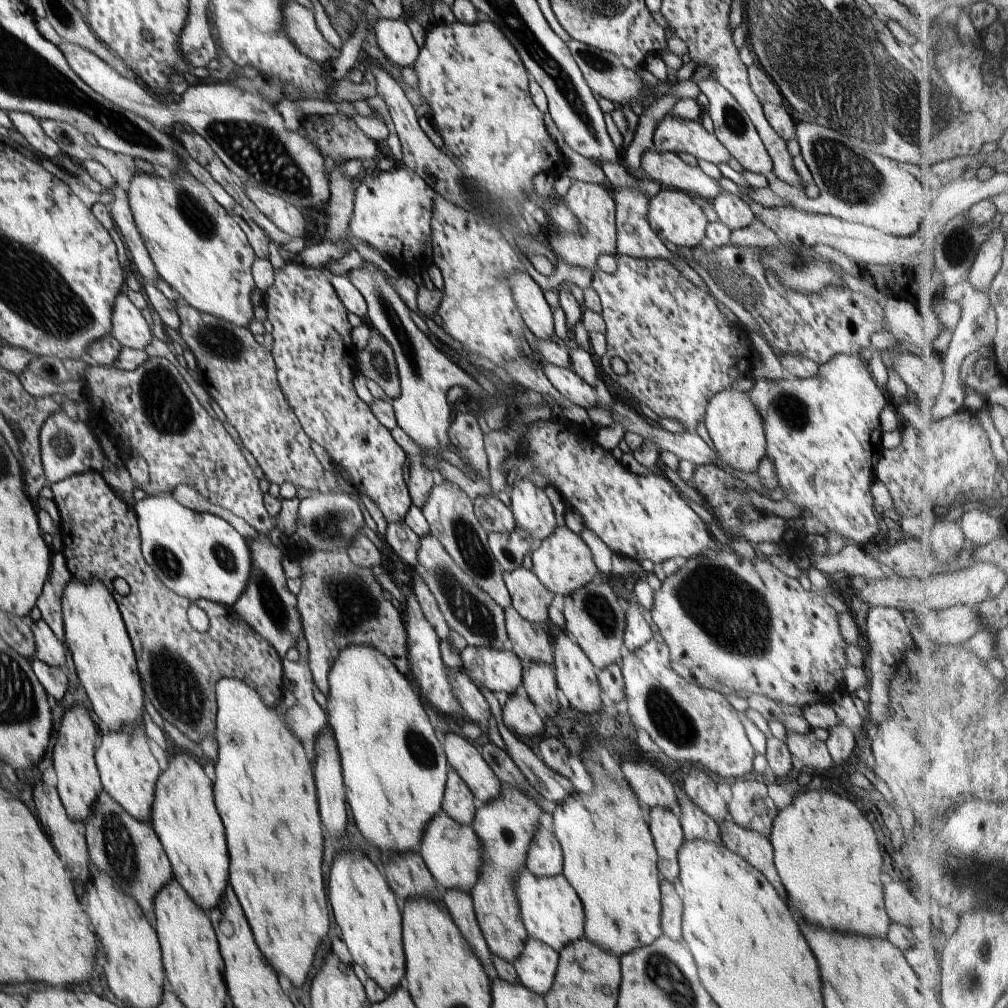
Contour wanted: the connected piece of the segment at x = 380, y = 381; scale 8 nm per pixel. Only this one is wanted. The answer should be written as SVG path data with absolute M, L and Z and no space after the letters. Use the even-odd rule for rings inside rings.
M371 329L368 344L361 351L355 352L355 357L358 372L376 382L392 400L401 393L393 348L376 329Z

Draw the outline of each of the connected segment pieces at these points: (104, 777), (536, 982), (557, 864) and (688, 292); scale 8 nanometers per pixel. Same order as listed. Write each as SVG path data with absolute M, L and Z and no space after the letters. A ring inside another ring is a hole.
M132 723L122 727L120 731L104 731L100 746L95 750L95 761L103 789L113 796L128 814L140 821L150 822L155 784L161 770L148 747L148 739L142 723Z
M529 936L513 965L518 982L544 997L554 982L558 961L557 950Z
M539 826L527 852L525 868L537 877L555 877L563 871L563 852L552 831Z
M615 254L614 258L617 262L616 271L613 273L606 273L598 269L593 271L593 279L591 280L591 287L595 290L601 300L602 316L606 323L606 340L608 350L606 354L600 357L600 368L604 370L604 374L608 374L616 384L620 384L620 388L627 390L629 394L634 395L637 402L640 404L646 404L654 414L657 414L660 418L674 418L674 420L680 420L684 424L686 431L696 432L696 424L703 422L703 416L706 410L706 405L709 400L721 390L731 387L734 382L738 382L743 377L749 376L754 366L754 363L760 359L759 353L752 345L750 337L747 335L747 331L732 317L727 310L725 310L720 303L713 297L708 288L696 286L691 280L688 280L678 270L677 266L674 266L673 262L666 259L635 259L626 255ZM618 356L626 362L627 372L624 375L618 375L614 373L610 365L610 360Z

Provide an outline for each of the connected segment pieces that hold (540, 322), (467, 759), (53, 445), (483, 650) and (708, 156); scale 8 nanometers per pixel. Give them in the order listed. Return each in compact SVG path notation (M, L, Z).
M515 271L508 276L509 286L518 305L525 325L538 340L548 340L554 336L551 309L544 299L538 284L523 271Z
M448 731L443 749L450 768L458 773L478 800L486 804L499 795L502 782L464 734Z
M63 408L51 414L41 426L40 443L41 461L46 470L47 482L53 484L86 471L101 474L105 454L99 439L84 421L70 419Z
M467 645L462 652L464 669L475 684L480 683L493 693L511 695L524 682L521 660L509 647L497 649Z
M666 115L658 121L653 132L653 146L662 152L688 153L717 165L732 157L700 120L689 121L679 115Z

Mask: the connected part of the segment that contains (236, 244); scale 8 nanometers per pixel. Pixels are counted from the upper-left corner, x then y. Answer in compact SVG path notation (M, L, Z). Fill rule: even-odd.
M137 171L133 174L131 181L125 189L127 192L127 199L129 200L129 207L131 208L131 213L134 217L138 232L142 237L144 246L147 248L151 261L154 263L156 272L159 276L168 282L168 284L171 285L171 287L178 292L179 296L190 304L190 306L197 308L200 312L211 314L212 316L227 320L238 326L248 327L250 320L254 318L254 306L251 303L250 296L256 288L256 283L253 279L251 266L254 264L257 256L255 255L253 248L250 246L248 237L244 234L242 228L240 228L228 212L226 212L226 210L214 200L210 190L208 190L201 182L198 182L196 178L188 172L183 173L183 171L178 175L173 174L168 180L160 177L156 173L148 174L144 171Z

